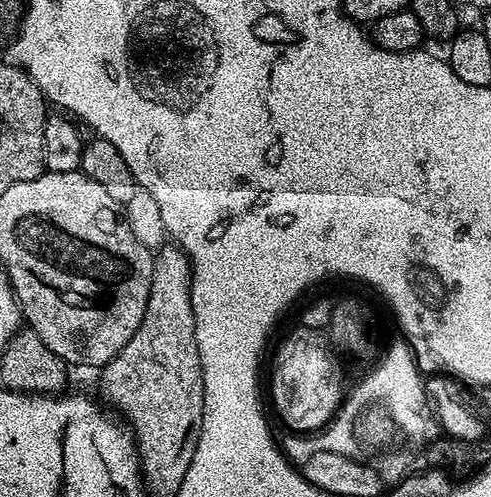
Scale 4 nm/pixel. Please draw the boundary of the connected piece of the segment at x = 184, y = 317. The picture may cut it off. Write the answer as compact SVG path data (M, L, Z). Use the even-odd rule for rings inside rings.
M177 245L162 247L153 252L154 264L152 265L152 285L148 293L148 309L144 309L144 321L140 321L140 329L120 349L120 353L112 362L101 368L102 395L114 407L119 407L126 414L125 422L129 426L138 423L142 427L142 435L146 435L146 443L182 443L178 447L178 475L185 477L182 467L188 465L194 456L194 442L190 435L182 435L186 427L202 427L202 414L204 413L204 377L200 365L200 353L196 345L196 321L192 309L190 296L190 257Z

